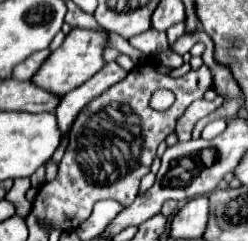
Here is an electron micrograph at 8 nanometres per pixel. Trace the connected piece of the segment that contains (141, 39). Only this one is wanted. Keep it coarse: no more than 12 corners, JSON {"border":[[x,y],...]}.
{"border":[[154,28],[128,42],[150,58],[168,48],[166,34]]}

